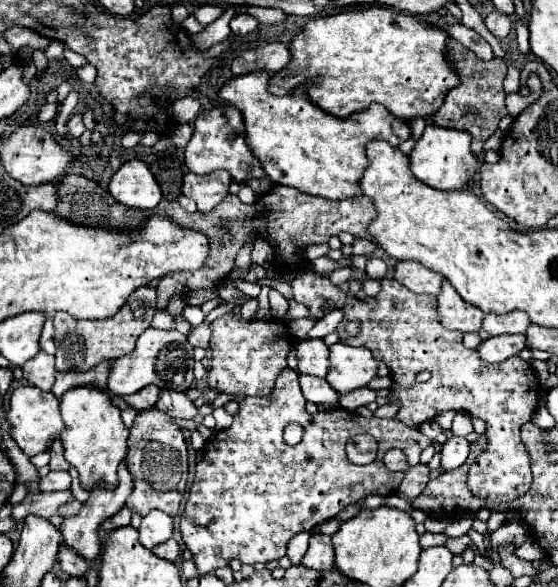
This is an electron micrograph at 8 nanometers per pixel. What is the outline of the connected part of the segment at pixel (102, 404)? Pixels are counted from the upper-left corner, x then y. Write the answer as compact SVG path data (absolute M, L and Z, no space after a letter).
M76 387L64 395L60 411L64 425L68 427L60 435L64 445L64 457L78 471L82 489L92 491L100 485L114 489L118 481L116 471L126 457L126 439L128 439L128 429L122 423L120 409L110 403L104 391L94 387Z

